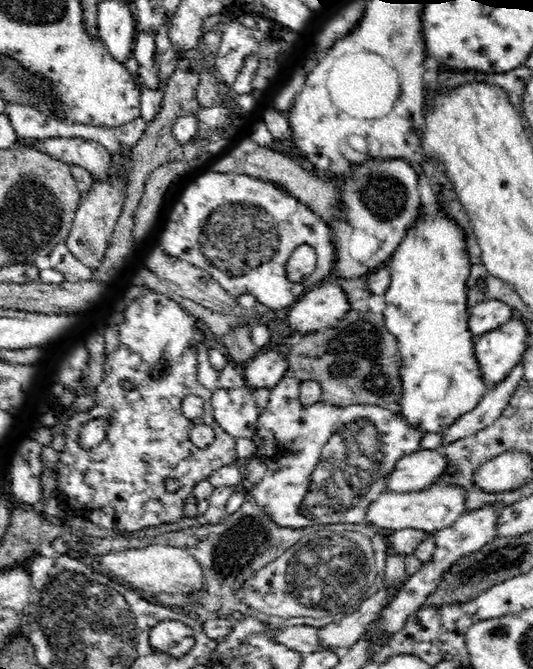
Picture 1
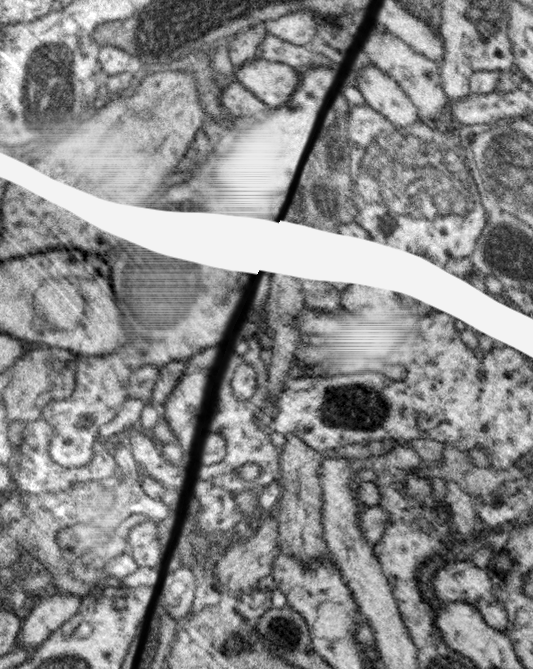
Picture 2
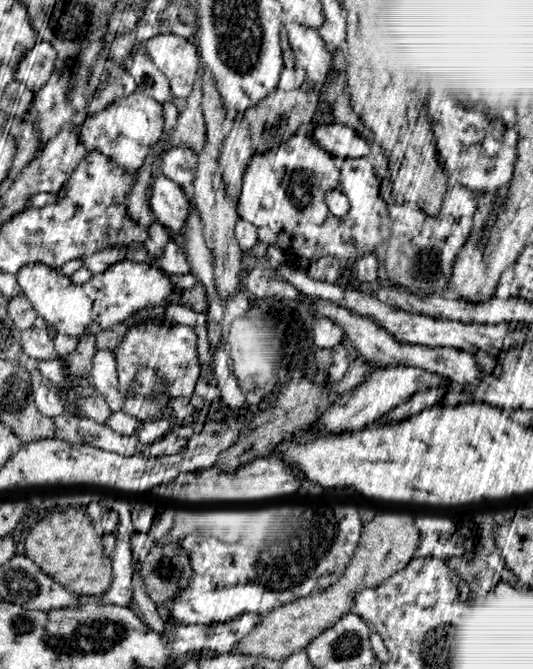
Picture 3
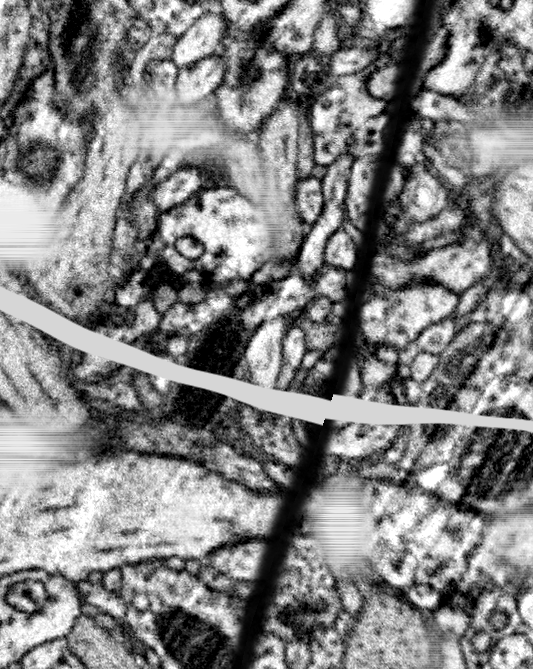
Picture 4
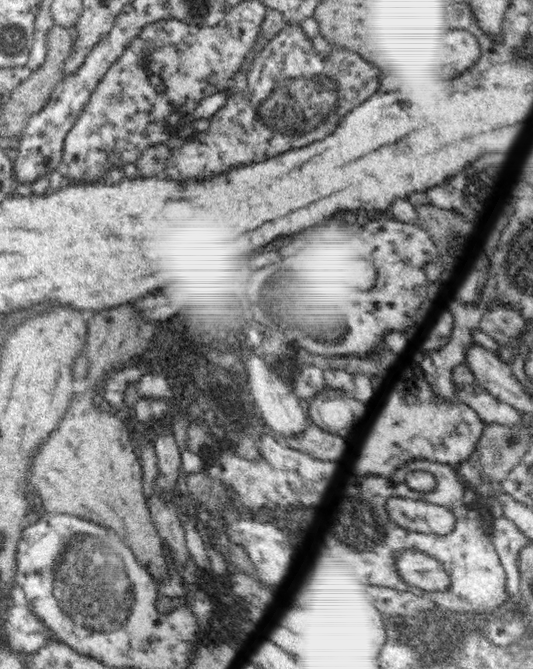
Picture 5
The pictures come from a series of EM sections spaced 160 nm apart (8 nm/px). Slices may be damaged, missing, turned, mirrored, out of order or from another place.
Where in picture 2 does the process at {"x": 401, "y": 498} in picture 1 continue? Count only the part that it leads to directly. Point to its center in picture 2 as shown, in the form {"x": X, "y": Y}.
{"x": 420, "y": 78}

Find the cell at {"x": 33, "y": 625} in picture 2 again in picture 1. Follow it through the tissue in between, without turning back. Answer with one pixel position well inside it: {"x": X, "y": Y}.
{"x": 116, "y": 31}

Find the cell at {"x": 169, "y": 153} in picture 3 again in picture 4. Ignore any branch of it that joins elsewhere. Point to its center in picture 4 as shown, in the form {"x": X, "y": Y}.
{"x": 308, "y": 197}

